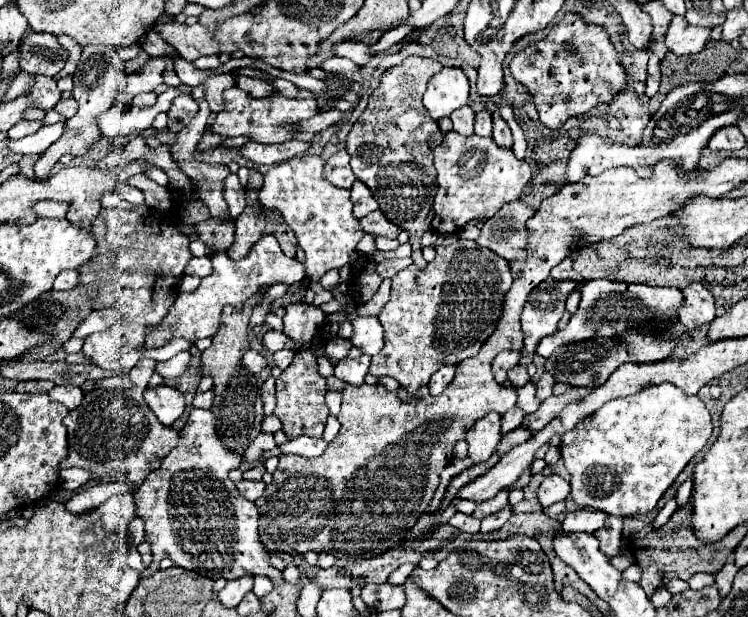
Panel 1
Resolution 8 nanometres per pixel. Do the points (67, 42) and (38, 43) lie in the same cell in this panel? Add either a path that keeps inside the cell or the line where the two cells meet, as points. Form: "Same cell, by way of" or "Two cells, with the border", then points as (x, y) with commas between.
Two cells, with the border (54, 77), (58, 76), (58, 74), (62, 72), (62, 69), (65, 67), (66, 61), (68, 59), (68, 52), (57, 40), (57, 36)

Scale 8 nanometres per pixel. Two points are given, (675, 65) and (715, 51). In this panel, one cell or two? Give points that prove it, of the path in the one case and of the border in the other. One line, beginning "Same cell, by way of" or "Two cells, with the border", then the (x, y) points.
Same cell, by way of (681, 65)

